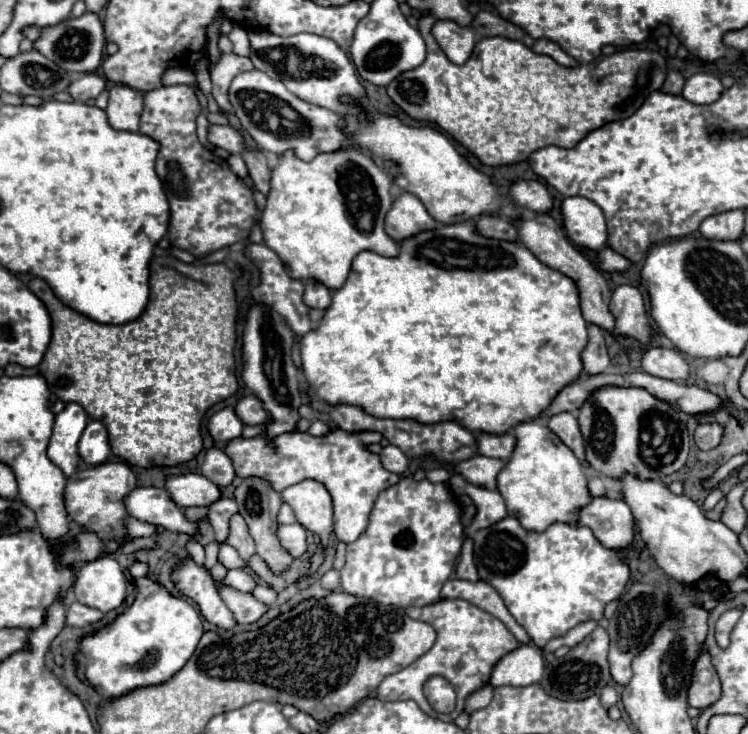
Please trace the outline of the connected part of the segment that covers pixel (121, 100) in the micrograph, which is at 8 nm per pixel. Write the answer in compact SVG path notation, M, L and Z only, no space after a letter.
M112 86L106 116L112 128L138 132L142 114L142 92L126 86Z

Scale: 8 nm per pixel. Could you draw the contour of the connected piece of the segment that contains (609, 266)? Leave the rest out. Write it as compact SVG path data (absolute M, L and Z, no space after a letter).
M604 246L600 250L600 260L602 260L600 268L606 272L624 272L630 268L630 260L626 256L618 254L616 250L612 250L610 246Z

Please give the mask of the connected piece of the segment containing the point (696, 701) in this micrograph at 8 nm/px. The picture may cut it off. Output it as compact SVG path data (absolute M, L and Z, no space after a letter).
M706 644L700 648L700 656L692 668L692 682L688 688L688 704L694 708L706 708L720 698L720 678L710 662Z

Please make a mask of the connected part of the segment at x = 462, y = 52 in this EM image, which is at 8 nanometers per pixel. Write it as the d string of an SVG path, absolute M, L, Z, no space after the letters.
M438 20L432 26L432 34L450 62L464 64L472 56L476 36L468 26L458 26L452 20Z

